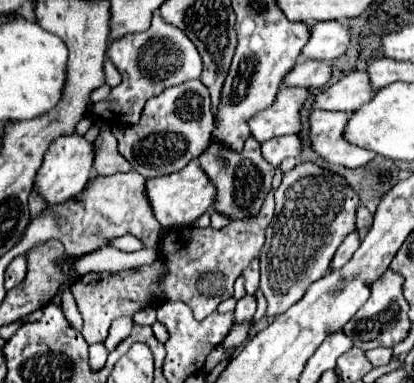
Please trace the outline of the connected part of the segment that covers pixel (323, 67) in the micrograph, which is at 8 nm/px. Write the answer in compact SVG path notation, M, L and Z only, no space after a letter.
M301 60L285 76L285 86L323 88L331 80L331 66L321 60Z

